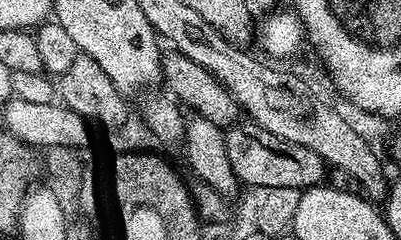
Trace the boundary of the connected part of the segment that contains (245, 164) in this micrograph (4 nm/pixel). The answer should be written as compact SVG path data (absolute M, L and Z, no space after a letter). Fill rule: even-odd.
M254 122L233 123L227 128L224 139L230 165L245 188L289 186L290 189L301 192L310 187L321 186L325 182L326 164L322 157L318 157L318 153L314 153L314 149L306 149L306 145L294 145L294 141L282 141L282 137L266 133L266 129Z

